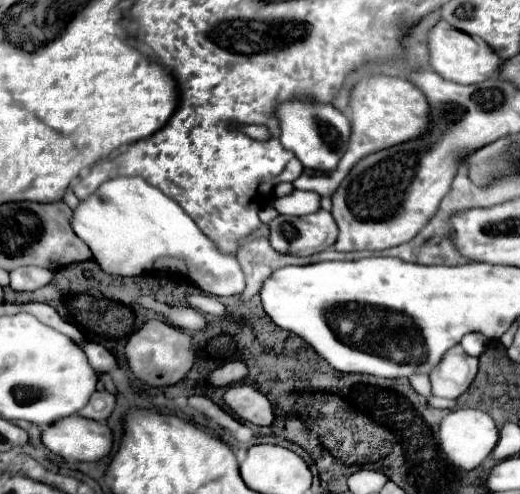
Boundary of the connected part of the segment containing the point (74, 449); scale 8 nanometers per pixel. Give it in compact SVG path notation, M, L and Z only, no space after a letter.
M71 415L55 423L55 427L43 429L41 439L59 457L75 461L99 461L113 447L111 429L105 423L81 415Z

